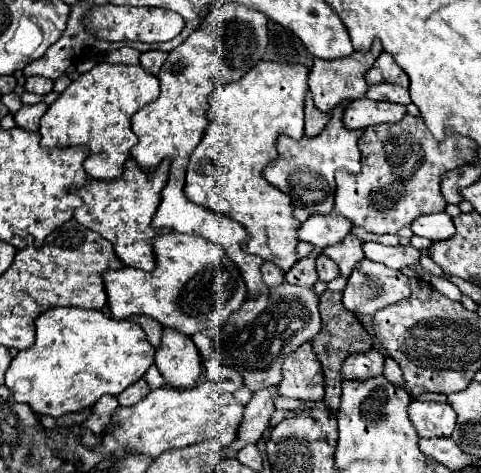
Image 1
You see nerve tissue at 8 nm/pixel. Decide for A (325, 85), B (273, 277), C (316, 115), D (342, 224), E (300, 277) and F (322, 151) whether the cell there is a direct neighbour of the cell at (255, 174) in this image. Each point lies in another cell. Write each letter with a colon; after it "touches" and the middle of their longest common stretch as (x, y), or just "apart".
A: touches (307, 79)
B: touches (276, 265)
C: touches (304, 112)
D: touches (297, 233)
E: touches (293, 265)
F: touches (273, 159)

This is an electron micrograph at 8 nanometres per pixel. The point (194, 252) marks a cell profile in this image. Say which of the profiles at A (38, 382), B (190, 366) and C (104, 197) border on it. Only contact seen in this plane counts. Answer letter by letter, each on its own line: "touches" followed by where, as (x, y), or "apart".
A: touches (118, 319)
B: touches (177, 331)
C: touches (153, 256)

